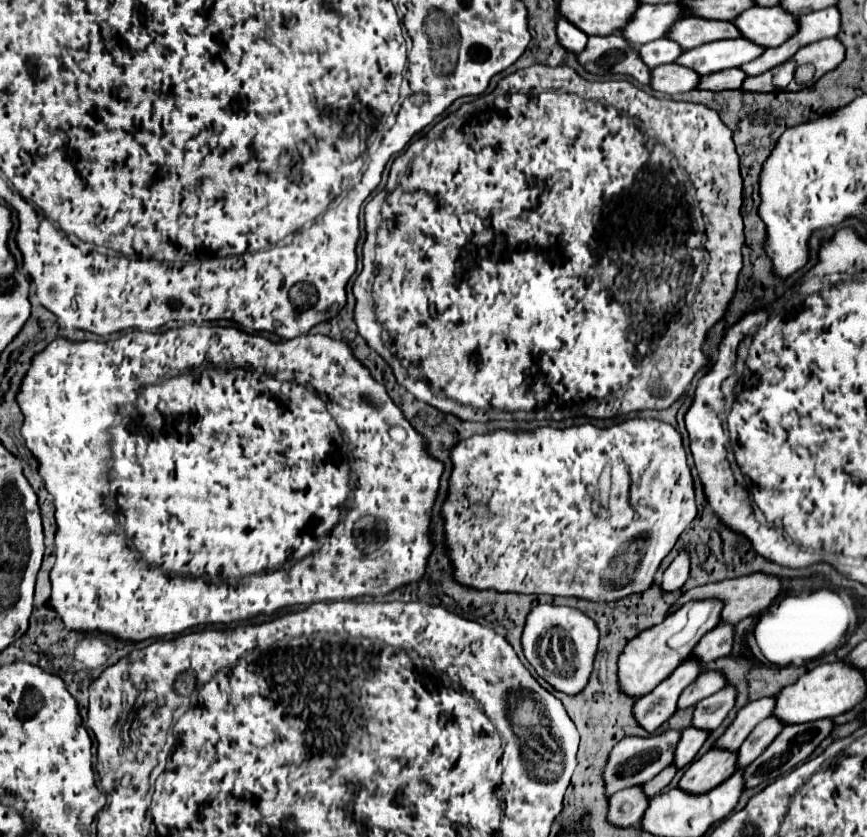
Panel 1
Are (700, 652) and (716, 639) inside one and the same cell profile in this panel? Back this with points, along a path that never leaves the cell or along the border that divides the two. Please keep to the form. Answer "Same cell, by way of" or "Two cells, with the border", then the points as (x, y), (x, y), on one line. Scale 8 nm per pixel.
Same cell, by way of (706, 643)

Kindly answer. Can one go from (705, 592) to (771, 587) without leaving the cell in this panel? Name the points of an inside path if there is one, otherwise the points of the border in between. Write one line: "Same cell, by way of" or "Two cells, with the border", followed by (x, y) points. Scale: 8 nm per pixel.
Same cell, by way of (738, 594)

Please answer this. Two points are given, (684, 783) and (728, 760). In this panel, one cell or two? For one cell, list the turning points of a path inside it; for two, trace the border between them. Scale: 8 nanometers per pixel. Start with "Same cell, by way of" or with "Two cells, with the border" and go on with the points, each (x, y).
Same cell, by way of (697, 781)

